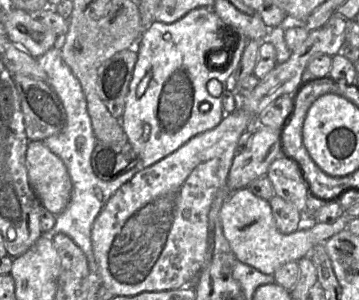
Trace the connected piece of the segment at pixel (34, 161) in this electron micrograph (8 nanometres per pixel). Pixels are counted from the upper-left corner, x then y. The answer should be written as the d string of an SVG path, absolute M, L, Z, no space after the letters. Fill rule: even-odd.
M30 141L26 151L29 183L39 202L55 216L70 202L73 184L62 159L43 141Z

